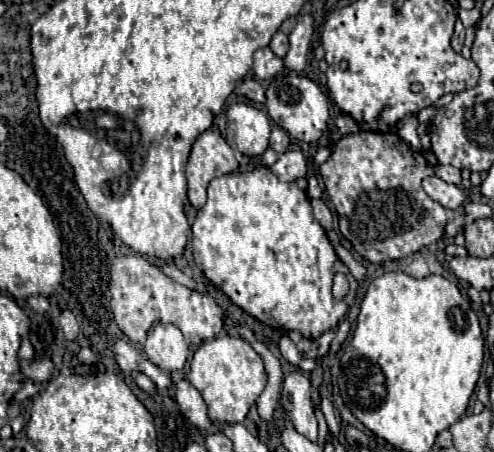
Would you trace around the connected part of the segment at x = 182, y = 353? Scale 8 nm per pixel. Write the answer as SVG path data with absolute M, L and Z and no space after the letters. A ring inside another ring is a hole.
M157 322L149 328L143 350L147 358L165 372L183 370L189 354L189 346L177 326Z

